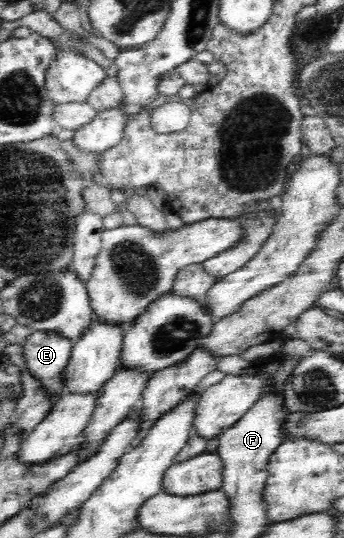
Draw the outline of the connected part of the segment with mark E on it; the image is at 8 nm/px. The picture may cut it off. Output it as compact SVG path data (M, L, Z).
M33 331L22 347L24 365L48 395L50 408L66 394L65 370L71 357L70 341L52 333Z

